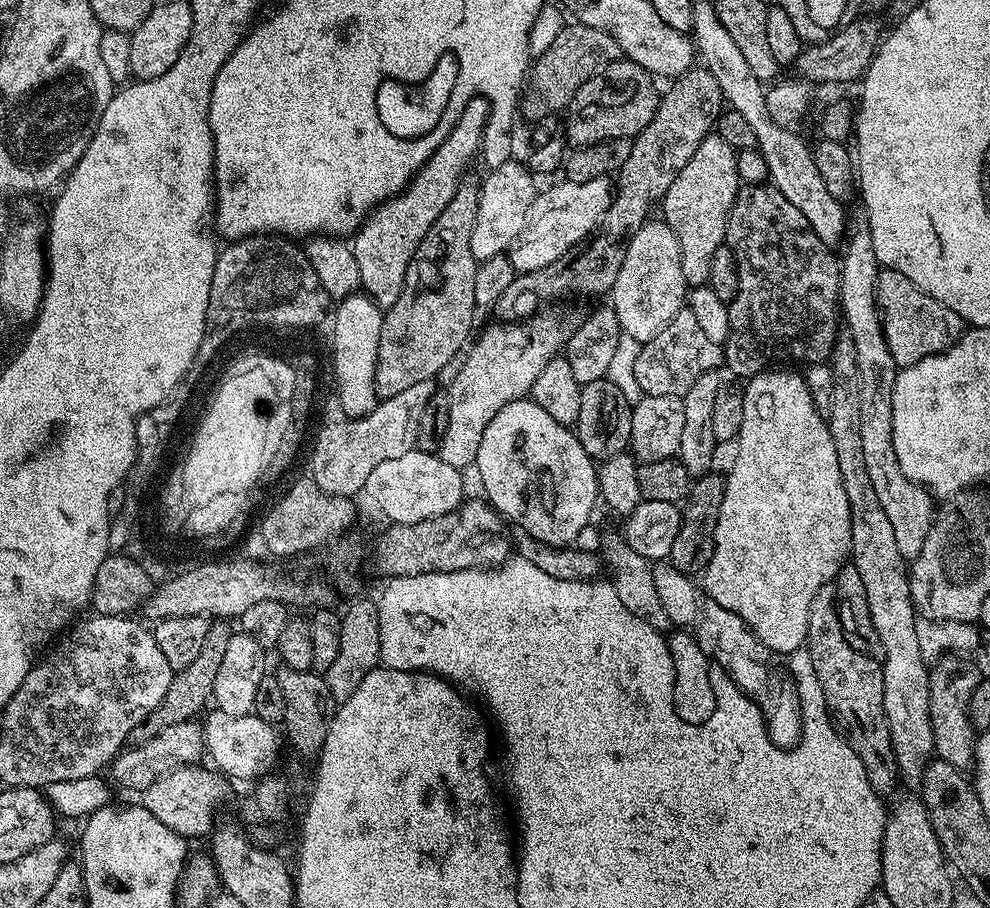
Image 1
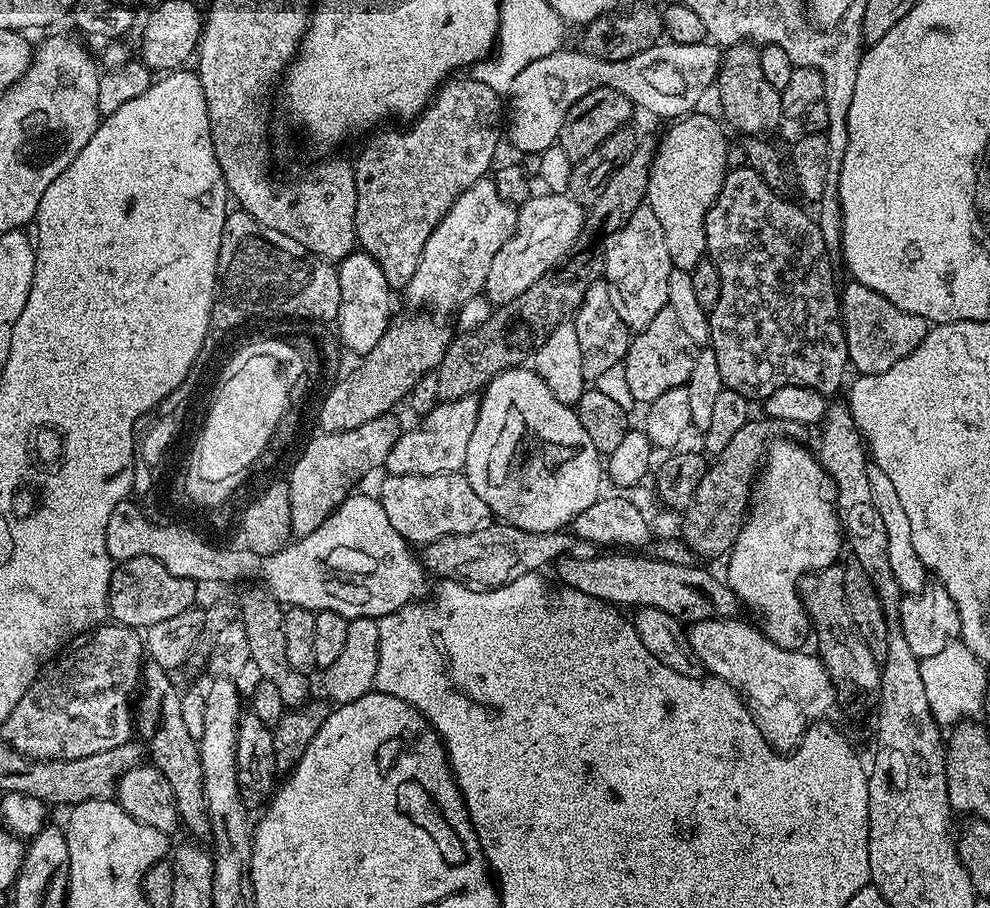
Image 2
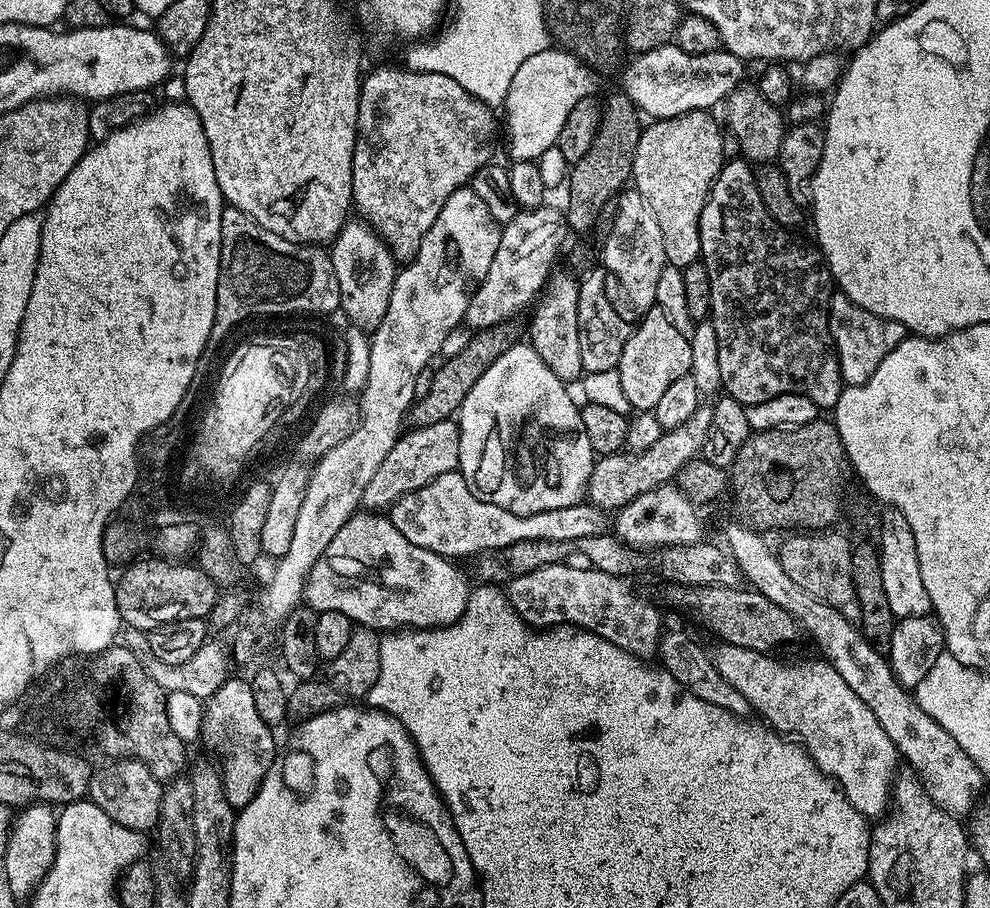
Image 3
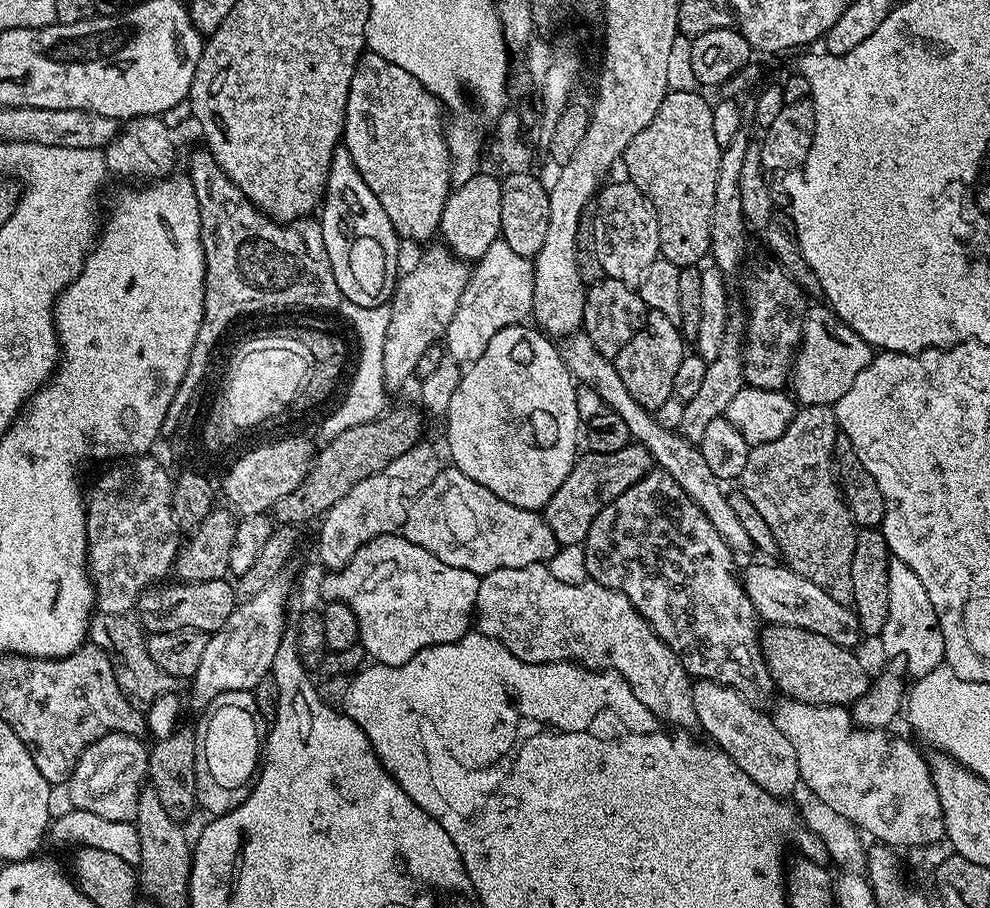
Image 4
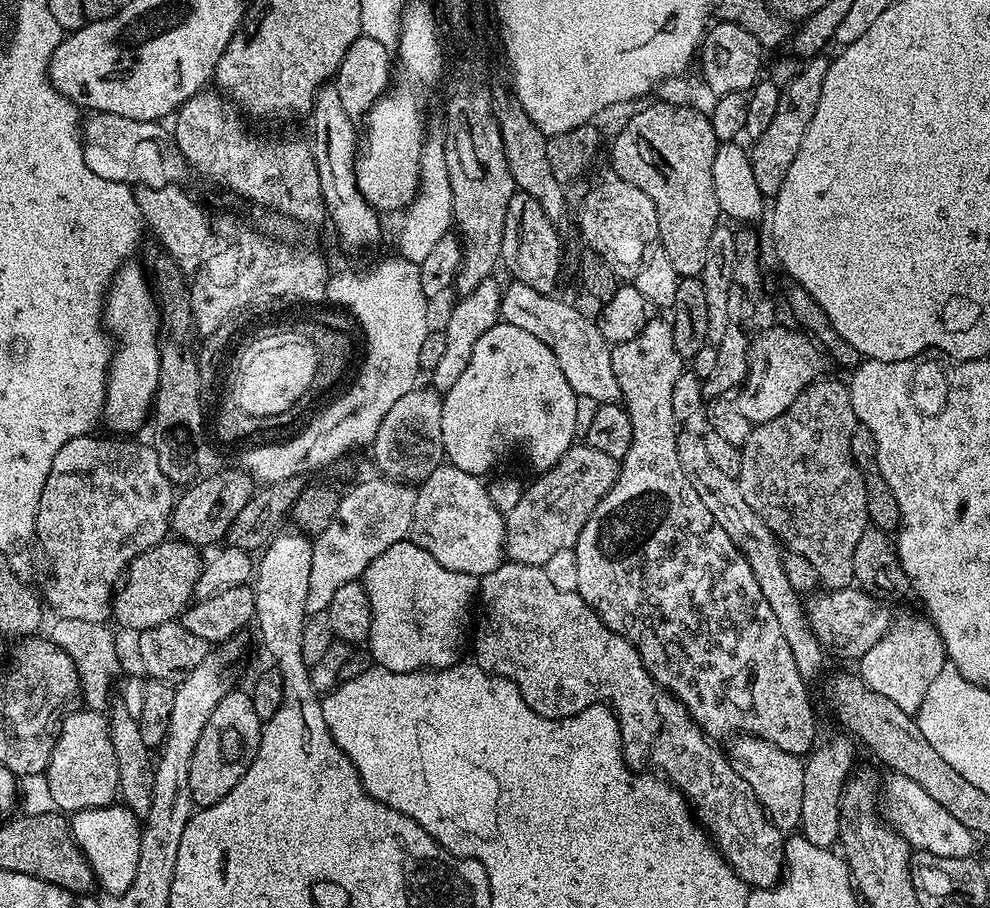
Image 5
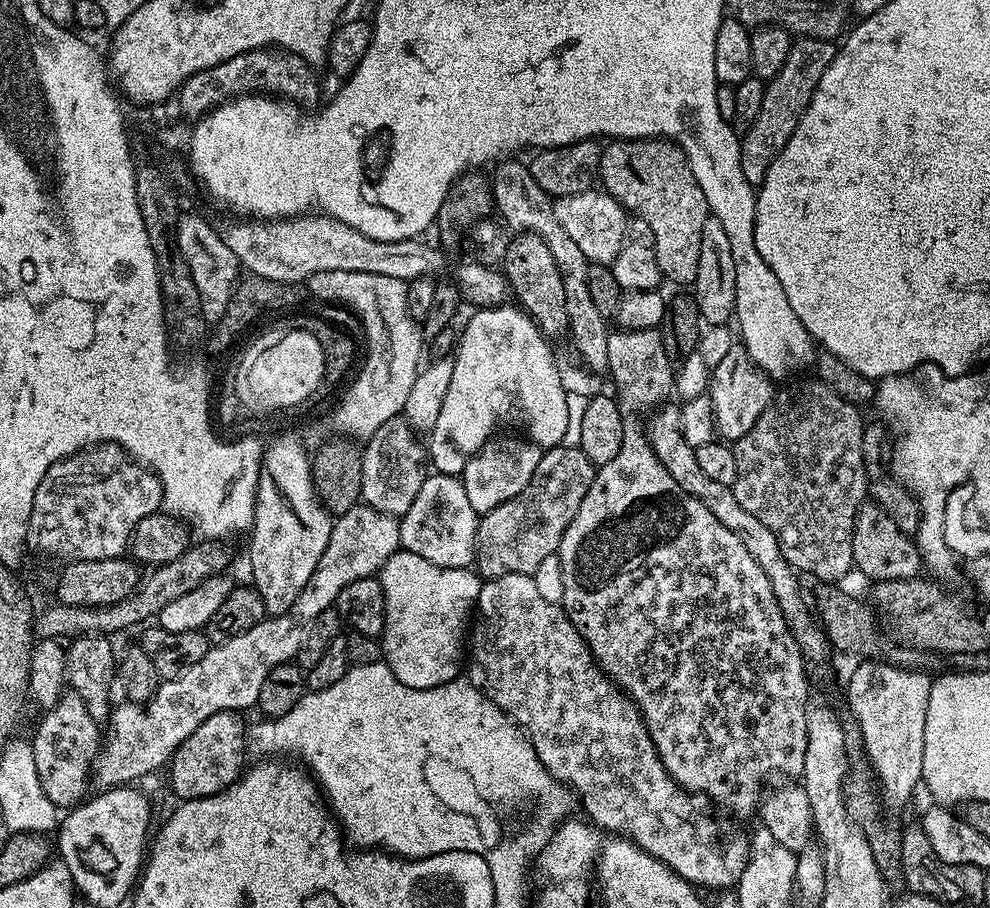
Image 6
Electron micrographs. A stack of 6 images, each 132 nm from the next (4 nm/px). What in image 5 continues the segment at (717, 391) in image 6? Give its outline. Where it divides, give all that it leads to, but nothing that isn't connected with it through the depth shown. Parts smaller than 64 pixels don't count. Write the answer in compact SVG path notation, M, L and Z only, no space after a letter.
M773 326L760 333L748 352L748 377L742 385L738 403L742 414L753 426L778 418L806 386L825 375L826 353L820 344L799 327L780 327Z

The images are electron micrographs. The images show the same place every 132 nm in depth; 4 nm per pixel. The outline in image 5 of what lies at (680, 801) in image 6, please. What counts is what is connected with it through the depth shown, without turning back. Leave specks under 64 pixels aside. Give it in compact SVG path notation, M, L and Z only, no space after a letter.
M505 562L499 564L490 574L479 577L478 580L478 616L480 612L480 621L474 624L474 640L476 636L476 656L475 663L479 664L485 672L507 676L509 680L518 686L518 690L522 694L522 698L529 704L539 716L546 716L550 720L559 720L562 716L573 716L582 710L586 710L591 704L609 705L613 712L616 713L616 720L620 724L620 742L624 750L624 759L628 761L633 769L640 770L643 764L649 764L649 769L659 770L680 793L688 797L689 801L694 805L694 815L702 825L705 832L712 838L713 844L719 848L728 865L739 874L744 883L757 888L774 888L780 883L786 872L784 862L784 842L785 833L780 831L778 826L774 826L774 822L770 819L764 807L760 805L760 799L754 794L754 790L750 790L750 782L746 782L746 778L742 778L742 774L738 774L734 770L731 760L719 748L719 743L713 742L703 730L694 723L692 716L686 710L686 706L682 701L676 699L668 689L657 682L653 676L648 673L644 660L638 654L638 650L624 636L619 636L617 632L611 632L604 623L598 618L596 611L580 597L577 591L567 592L566 590L558 590L550 583L550 578L546 578L543 567L535 568L529 564L517 564L515 562Z

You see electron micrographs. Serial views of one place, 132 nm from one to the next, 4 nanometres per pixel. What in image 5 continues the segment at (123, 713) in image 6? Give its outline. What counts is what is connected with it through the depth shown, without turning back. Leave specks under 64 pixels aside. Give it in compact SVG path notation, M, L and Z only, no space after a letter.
M375 479L364 480L348 493L345 491L340 497L336 517L312 540L310 590L306 594L309 613L327 612L330 598L334 598L340 587L360 580L378 554L386 554L390 546L409 539L417 489L399 480Z

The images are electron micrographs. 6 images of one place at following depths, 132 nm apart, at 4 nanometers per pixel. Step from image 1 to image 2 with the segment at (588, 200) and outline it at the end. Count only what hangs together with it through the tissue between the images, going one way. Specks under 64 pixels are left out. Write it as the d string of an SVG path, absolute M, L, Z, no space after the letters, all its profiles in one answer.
M567 194L543 195L533 195L525 204L519 205L514 234L504 243L502 250L494 254L494 262L490 262L490 274L486 274L483 295L493 306L518 298L522 290L530 290L542 274L552 271L568 251L576 247L576 239L584 225L585 205Z

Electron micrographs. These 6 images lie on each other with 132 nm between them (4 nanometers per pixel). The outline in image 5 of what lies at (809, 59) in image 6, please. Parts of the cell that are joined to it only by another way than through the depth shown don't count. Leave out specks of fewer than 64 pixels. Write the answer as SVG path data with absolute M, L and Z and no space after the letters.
M821 54L812 60L803 61L798 78L783 85L778 98L778 110L774 113L768 129L751 145L750 159L754 170L754 182L758 182L758 190L768 194L780 188L786 178L786 170L790 170L790 162L794 162L802 142L806 138L806 130L810 130L810 122L814 122L814 110L818 110L818 98L822 98L822 82L826 78L830 60Z

